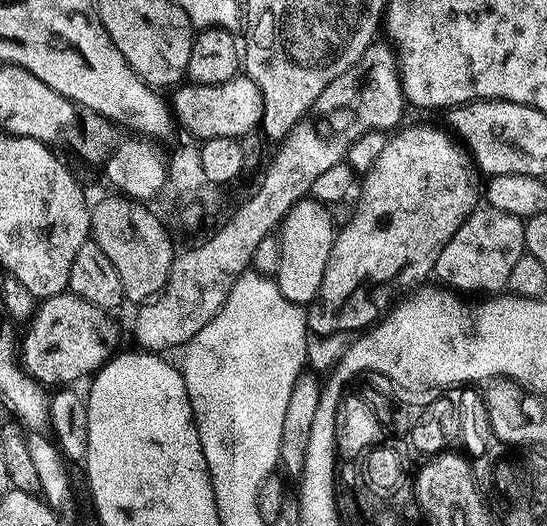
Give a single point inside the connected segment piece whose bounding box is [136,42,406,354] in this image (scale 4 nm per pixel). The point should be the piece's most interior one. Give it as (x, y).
(367, 97)

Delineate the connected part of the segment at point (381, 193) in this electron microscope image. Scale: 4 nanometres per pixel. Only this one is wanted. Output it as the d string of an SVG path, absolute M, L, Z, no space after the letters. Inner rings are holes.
M428 124L403 128L388 136L386 146L382 146L382 154L378 154L371 168L363 173L361 180L364 181L358 184L360 197L356 200L356 209L345 222L344 228L342 224L336 233L336 241L330 250L330 262L326 262L326 274L322 274L320 288L356 288L364 276L396 278L403 268L408 267L435 269L438 254L442 254L442 246L454 238L458 226L462 226L462 222L466 222L468 215L481 203L482 184L476 181L478 172L473 157L466 154L465 149L451 135L448 137L442 129L431 128Z

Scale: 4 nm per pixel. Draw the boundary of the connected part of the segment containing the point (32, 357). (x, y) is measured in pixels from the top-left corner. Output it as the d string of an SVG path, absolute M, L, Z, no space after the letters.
M67 290L58 296L41 299L27 325L28 333L22 336L24 368L45 386L68 386L79 376L87 377L99 372L121 347L120 332L108 316L111 315L105 309L73 296Z

